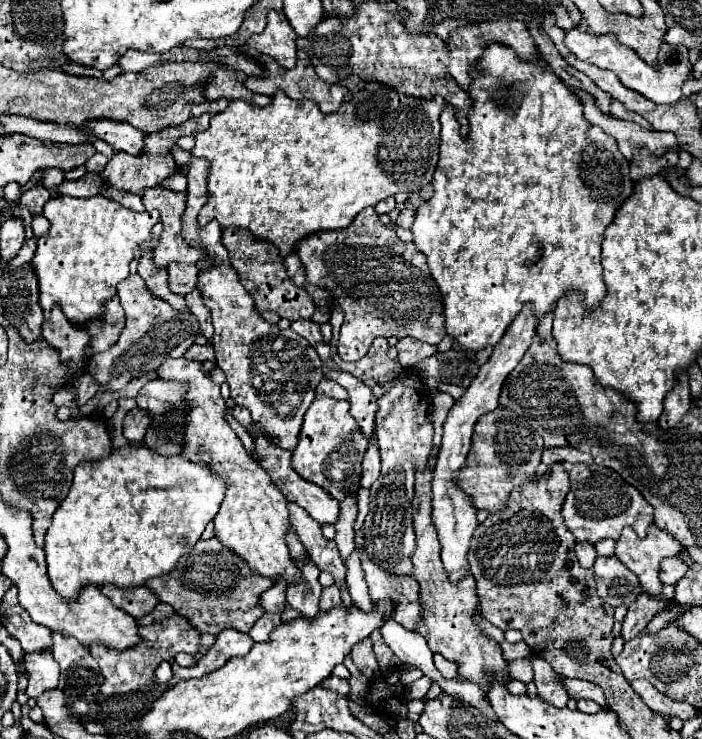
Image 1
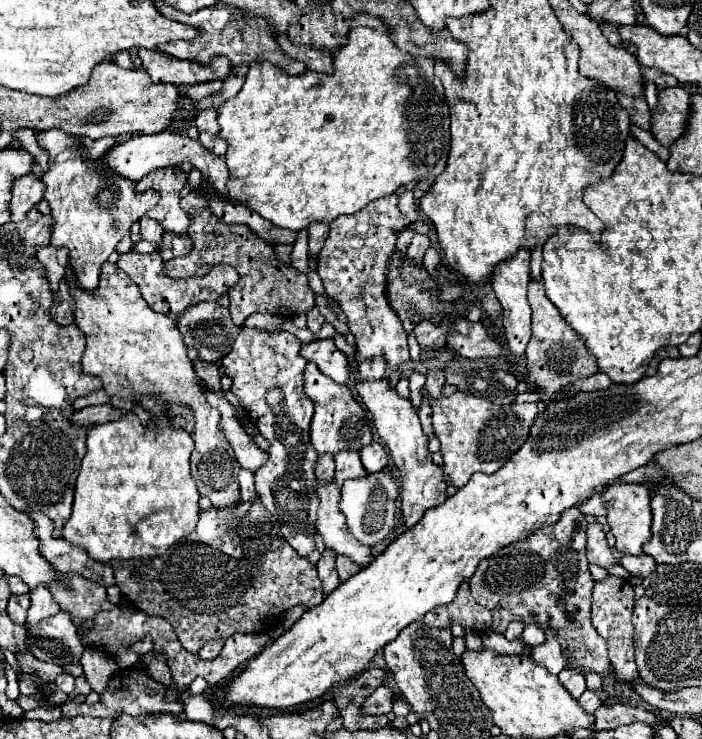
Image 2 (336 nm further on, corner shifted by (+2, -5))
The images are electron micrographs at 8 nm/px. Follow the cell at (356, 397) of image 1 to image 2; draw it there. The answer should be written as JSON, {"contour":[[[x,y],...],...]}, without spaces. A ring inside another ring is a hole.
{"contour":[[[317,339],[301,347],[301,357],[313,361],[319,371],[337,383],[347,383],[351,369],[347,357],[335,347],[333,339]]]}

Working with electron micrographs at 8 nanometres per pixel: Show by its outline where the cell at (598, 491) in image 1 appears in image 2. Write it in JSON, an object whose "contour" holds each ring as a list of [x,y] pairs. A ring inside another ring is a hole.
{"contour":[[[595,493],[591,499],[587,499],[585,503],[579,505],[579,511],[583,515],[595,515],[595,517],[603,517],[605,515],[605,505],[601,501],[601,493]]]}

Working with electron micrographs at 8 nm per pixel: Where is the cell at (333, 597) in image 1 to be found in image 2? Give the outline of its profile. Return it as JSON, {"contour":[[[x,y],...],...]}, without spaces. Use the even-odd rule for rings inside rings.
{"contour":[[[325,549],[317,563],[317,571],[319,571],[319,579],[323,583],[325,595],[329,595],[339,585],[339,577],[337,577],[337,569],[335,569],[335,555],[337,553],[333,549]]]}

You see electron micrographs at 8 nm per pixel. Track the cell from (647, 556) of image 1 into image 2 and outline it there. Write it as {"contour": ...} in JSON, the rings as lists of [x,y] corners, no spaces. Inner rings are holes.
{"contour":[[[619,481],[603,493],[603,499],[607,507],[607,521],[611,525],[611,533],[617,539],[615,549],[619,553],[629,553],[629,555],[643,553],[643,543],[651,539],[651,519],[653,519],[649,507],[649,487],[641,483]]]}

